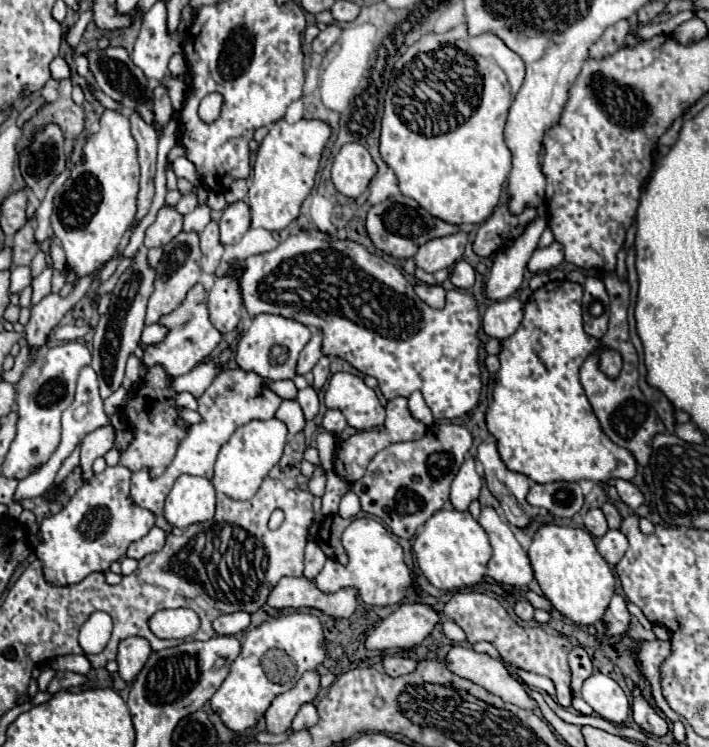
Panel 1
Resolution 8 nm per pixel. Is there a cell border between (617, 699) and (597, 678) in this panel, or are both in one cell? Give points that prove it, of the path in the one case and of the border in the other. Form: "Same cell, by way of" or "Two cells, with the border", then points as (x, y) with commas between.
Same cell, by way of (615, 699)

